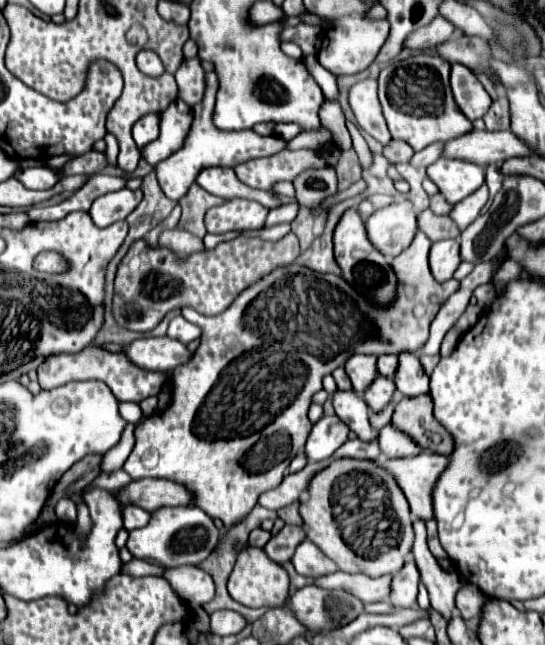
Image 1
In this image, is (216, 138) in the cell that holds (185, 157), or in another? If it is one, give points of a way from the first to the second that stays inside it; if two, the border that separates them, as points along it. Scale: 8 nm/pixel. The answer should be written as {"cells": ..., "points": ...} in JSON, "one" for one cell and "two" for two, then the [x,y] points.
{"cells":"one","points":[[200,147]]}

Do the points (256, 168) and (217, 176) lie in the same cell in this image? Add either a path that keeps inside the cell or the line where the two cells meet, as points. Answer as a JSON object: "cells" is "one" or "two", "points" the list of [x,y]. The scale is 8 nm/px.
{"cells":"two","points":[[234,168],[235,173],[239,178],[239,181],[242,181],[245,185],[251,186],[253,189],[258,190],[272,190]]}

